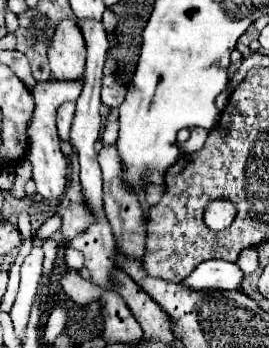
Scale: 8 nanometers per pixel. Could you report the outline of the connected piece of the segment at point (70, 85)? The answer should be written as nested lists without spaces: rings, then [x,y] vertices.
[[[84,77],[74,81],[42,81],[42,83],[36,83],[36,87],[32,89],[36,109],[34,109],[32,121],[28,123],[30,145],[28,145],[26,159],[34,167],[32,179],[36,183],[36,191],[40,197],[62,197],[68,185],[68,161],[60,151],[60,141],[56,133],[56,109],[64,101],[76,101],[78,95],[82,93],[82,87],[84,87]]]

